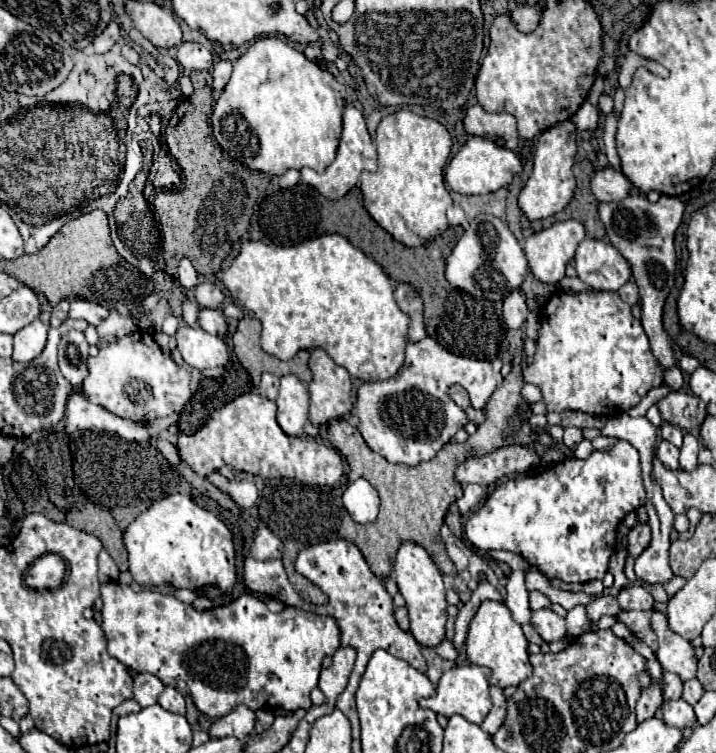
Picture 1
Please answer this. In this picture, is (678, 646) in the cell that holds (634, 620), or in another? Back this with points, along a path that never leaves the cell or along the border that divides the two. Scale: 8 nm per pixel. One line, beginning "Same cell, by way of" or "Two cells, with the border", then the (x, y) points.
Two cells, with the border (656, 610), (656, 612), (652, 615), (651, 618), (652, 629), (654, 630), (654, 633), (656, 633), (658, 638), (659, 647), (656, 652)

